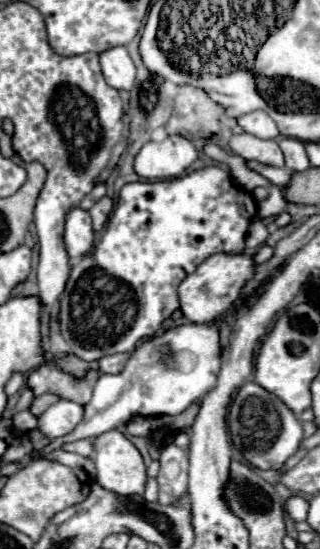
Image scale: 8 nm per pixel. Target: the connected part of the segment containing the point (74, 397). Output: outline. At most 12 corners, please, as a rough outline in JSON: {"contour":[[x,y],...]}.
{"contour":[[43,363],[27,377],[33,397],[55,393],[85,403],[99,371],[83,377]]}

